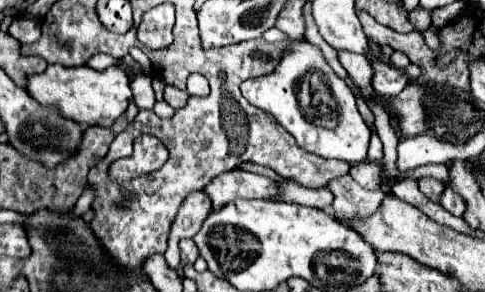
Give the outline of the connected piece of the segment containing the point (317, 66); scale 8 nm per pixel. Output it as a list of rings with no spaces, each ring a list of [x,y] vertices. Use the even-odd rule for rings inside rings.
[[[286,39],[288,41],[288,47],[284,49],[282,53],[282,59],[280,63],[276,65],[276,71],[270,73],[270,75],[264,75],[264,77],[258,77],[258,79],[248,79],[240,85],[242,89],[242,95],[254,105],[254,107],[260,107],[268,113],[272,113],[276,117],[276,121],[294,135],[296,143],[310,151],[310,153],[316,153],[324,159],[342,159],[342,161],[348,161],[350,165],[358,163],[358,161],[364,161],[366,155],[368,155],[368,145],[370,145],[370,127],[364,123],[360,111],[358,111],[358,105],[356,105],[356,95],[352,93],[352,89],[348,87],[346,79],[342,79],[340,75],[334,73],[334,69],[328,65],[328,61],[324,59],[320,47],[312,45],[308,39]],[[308,71],[324,71],[326,79],[328,79],[328,85],[332,89],[332,95],[340,107],[340,117],[338,117],[338,125],[334,129],[324,129],[324,127],[316,127],[312,123],[308,123],[304,117],[302,117],[302,111],[298,107],[298,101],[294,99],[294,89],[296,89],[296,83],[304,77],[304,73]]]

